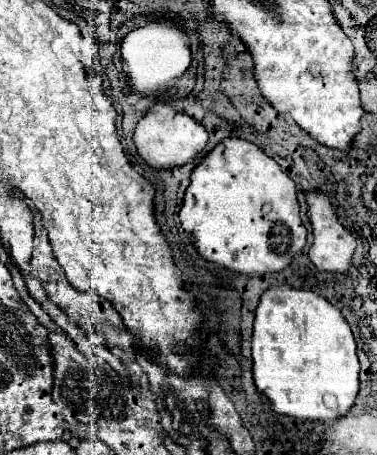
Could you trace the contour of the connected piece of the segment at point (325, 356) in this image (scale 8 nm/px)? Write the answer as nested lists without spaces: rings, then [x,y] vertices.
[[[272,286],[262,294],[254,320],[252,362],[256,390],[270,400],[270,406],[276,414],[294,418],[298,422],[334,422],[350,412],[358,396],[360,364],[350,326],[338,308],[310,290]]]

